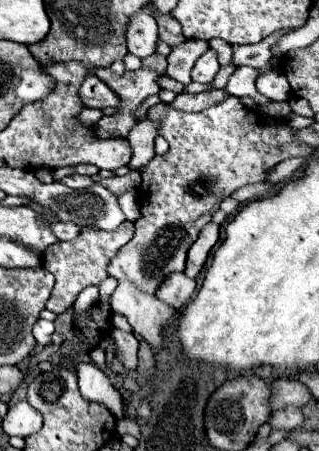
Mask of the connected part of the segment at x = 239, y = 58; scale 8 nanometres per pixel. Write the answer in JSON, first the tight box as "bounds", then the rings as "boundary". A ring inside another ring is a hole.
{"bounds":[233,30,291,72],"boundary":[[[282,30],[267,36],[265,40],[261,40],[261,44],[249,44],[249,46],[235,46],[235,60],[233,64],[235,66],[241,66],[241,64],[249,64],[253,68],[257,68],[259,72],[267,72],[271,70],[269,66],[269,60],[271,60],[271,46],[284,36],[291,32],[291,30]]]}

